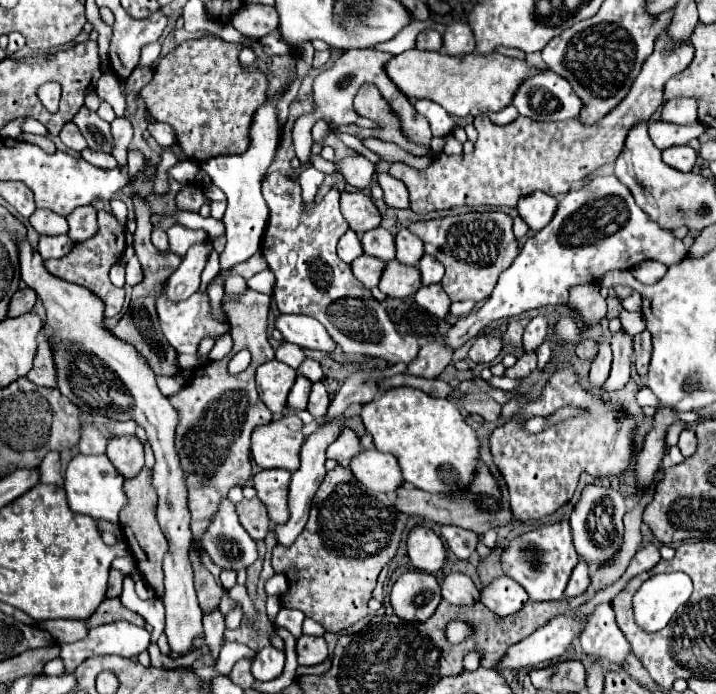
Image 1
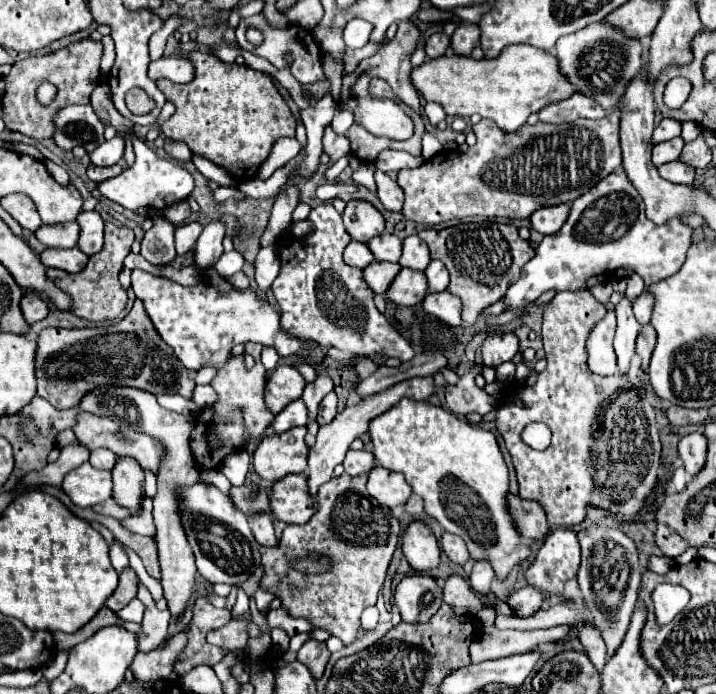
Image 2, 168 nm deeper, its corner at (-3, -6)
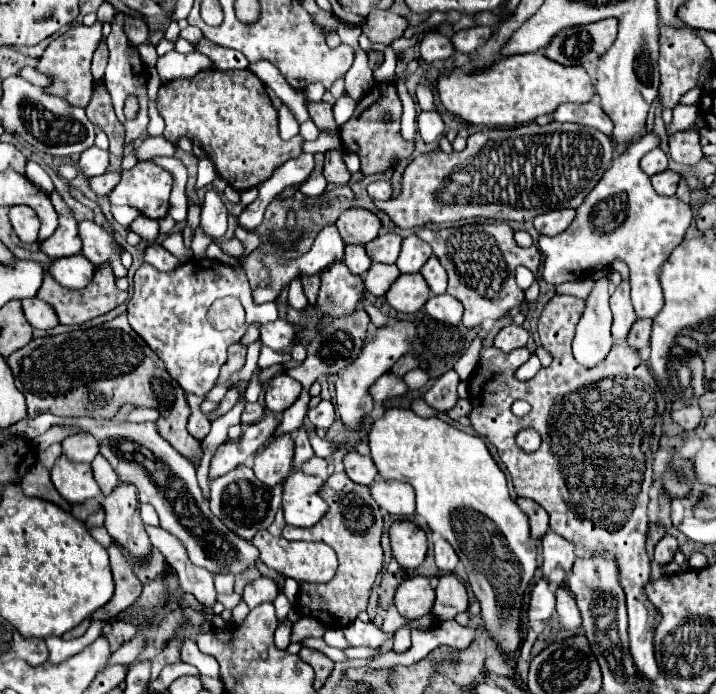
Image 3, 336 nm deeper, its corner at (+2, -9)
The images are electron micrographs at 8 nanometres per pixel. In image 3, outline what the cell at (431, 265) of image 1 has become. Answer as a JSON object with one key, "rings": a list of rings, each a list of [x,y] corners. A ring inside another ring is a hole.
{"rings":[[[431,256],[425,262],[425,266],[421,268],[421,274],[423,274],[423,278],[429,284],[433,294],[443,294],[447,290],[447,272],[441,266],[441,262],[437,260],[437,256]]]}

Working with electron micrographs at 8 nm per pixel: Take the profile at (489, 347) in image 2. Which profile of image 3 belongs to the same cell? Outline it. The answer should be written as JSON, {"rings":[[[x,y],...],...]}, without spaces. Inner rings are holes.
{"rings":[[[511,324],[507,328],[503,328],[497,338],[495,338],[495,346],[503,352],[511,352],[515,348],[521,348],[525,346],[529,340],[529,332],[523,328],[523,326],[517,326],[517,324]]]}

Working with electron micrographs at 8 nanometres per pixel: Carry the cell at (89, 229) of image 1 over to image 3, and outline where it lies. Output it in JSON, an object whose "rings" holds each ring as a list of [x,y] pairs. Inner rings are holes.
{"rings":[[[84,220],[78,224],[78,231],[83,238],[83,256],[95,266],[109,264],[115,278],[123,278],[128,275],[128,270],[123,268],[119,249],[120,244],[101,226],[90,220]]]}

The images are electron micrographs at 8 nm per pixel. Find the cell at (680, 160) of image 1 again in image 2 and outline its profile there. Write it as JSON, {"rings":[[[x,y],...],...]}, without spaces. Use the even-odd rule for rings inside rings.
{"rings":[[[670,161],[666,165],[660,165],[658,173],[670,183],[688,183],[688,185],[694,183],[694,177],[696,177],[696,169],[682,161],[674,161],[674,163]]]}

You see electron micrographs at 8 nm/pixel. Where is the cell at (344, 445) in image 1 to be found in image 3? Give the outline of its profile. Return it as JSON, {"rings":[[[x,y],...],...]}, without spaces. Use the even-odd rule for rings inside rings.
{"rings":[[[349,452],[345,456],[343,464],[345,464],[347,476],[353,482],[363,484],[363,486],[371,486],[375,482],[377,474],[379,474],[377,468],[375,468],[375,464],[373,464],[373,460],[371,460],[371,456],[361,456],[357,452]]]}

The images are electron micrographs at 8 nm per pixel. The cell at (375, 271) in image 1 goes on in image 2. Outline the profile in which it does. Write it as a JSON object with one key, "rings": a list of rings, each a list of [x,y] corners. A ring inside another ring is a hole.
{"rings":[[[372,261],[368,267],[362,269],[364,277],[366,277],[366,283],[370,285],[370,289],[374,293],[384,293],[390,283],[394,281],[394,277],[398,275],[402,267],[398,263],[378,263],[378,261]]]}

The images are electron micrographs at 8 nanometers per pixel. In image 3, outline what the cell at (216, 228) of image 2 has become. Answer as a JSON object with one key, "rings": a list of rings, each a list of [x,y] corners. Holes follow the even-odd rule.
{"rings":[[[207,190],[201,206],[201,228],[211,238],[221,238],[227,230],[227,208],[215,190]]]}

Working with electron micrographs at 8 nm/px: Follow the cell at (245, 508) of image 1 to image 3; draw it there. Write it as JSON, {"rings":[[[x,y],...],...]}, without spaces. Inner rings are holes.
{"rings":[[[267,530],[257,532],[251,544],[259,550],[259,558],[277,572],[293,578],[295,582],[329,582],[337,572],[337,556],[333,548],[321,542],[289,542],[283,536],[271,536]]]}

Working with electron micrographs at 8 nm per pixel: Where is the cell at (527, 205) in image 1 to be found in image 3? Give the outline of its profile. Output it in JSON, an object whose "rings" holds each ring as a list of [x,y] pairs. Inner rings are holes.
{"rings":[[[567,208],[567,210],[553,210],[553,212],[547,212],[547,214],[541,214],[533,220],[535,224],[535,230],[539,234],[547,234],[547,236],[555,236],[563,230],[567,230],[567,226],[573,222],[575,218],[575,210],[573,208]]]}

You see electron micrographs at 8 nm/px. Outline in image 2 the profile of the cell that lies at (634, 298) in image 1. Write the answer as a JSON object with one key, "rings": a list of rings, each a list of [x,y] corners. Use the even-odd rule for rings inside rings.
{"rings":[[[636,273],[628,275],[628,277],[626,277],[626,281],[628,281],[628,287],[626,287],[626,297],[634,303],[634,301],[642,295],[642,291],[644,291],[644,281],[642,281]]]}

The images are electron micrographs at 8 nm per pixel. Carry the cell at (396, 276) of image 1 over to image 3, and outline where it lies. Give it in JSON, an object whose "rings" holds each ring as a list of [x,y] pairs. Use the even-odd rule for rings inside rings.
{"rings":[[[401,274],[385,298],[397,312],[411,314],[431,298],[431,290],[421,274]]]}

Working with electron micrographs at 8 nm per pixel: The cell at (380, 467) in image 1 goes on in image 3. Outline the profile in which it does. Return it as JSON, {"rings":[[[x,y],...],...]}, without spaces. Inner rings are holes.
{"rings":[[[377,478],[371,486],[371,496],[383,510],[387,510],[393,516],[415,514],[415,492],[405,482],[387,482]]]}

